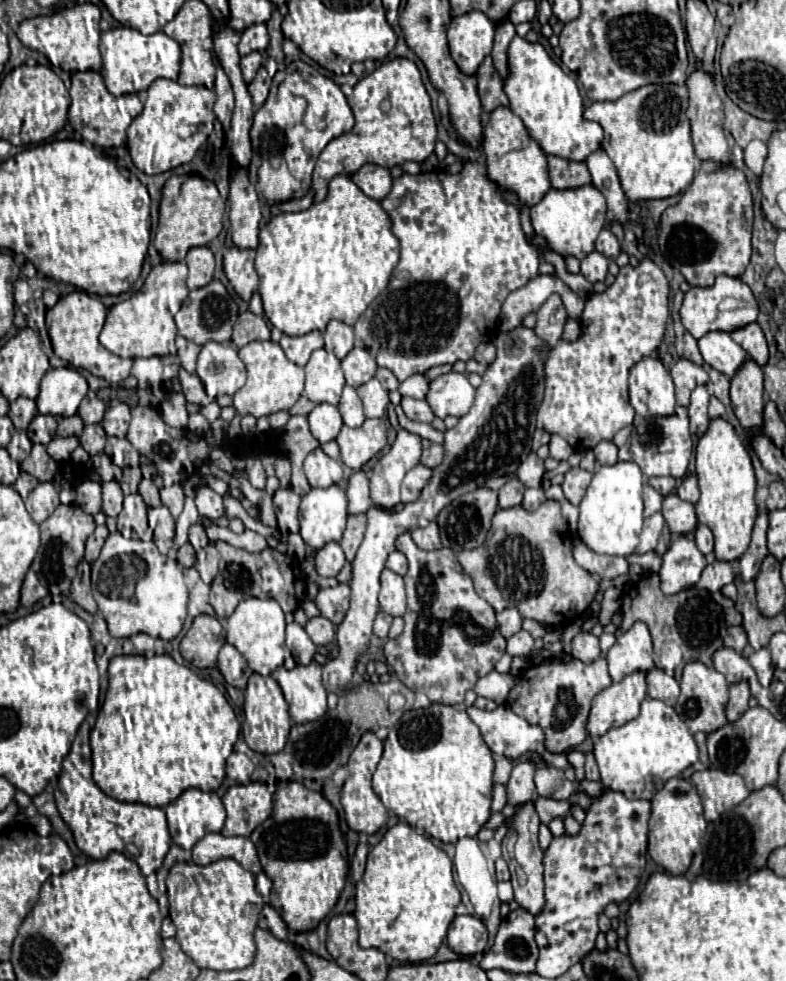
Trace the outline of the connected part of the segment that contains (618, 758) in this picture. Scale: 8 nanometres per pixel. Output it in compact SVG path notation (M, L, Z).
M646 698L638 718L624 726L610 728L594 742L594 758L606 788L622 792L626 798L652 800L654 792L658 792L670 778L676 778L688 766L698 762L698 746L672 706L662 704L662 700Z

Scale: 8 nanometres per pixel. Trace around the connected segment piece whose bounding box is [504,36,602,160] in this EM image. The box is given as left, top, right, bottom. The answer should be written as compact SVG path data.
M516 36L508 48L508 70L504 92L510 100L510 110L522 118L530 136L546 154L566 160L586 160L588 154L600 148L602 126L582 116L584 104L576 82L562 72L542 44L532 44Z

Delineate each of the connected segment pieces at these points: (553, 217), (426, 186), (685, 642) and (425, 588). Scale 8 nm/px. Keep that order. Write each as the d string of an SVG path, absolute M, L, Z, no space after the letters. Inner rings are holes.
M592 184L572 190L550 188L544 198L530 208L530 218L536 234L544 236L554 252L562 256L578 256L582 260L594 250L594 242L606 224L606 198Z
M466 162L462 172L458 172L458 174L446 174L446 172L422 172L422 174L416 174L416 176L402 174L400 178L394 180L390 194L386 198L382 198L380 204L390 214L392 232L400 240L400 262L398 262L398 266L396 266L396 270L392 274L392 280L390 280L388 288L376 296L376 300L368 306L368 310L354 324L356 342L360 346L364 346L370 352L370 356L374 356L378 366L384 366L384 368L392 370L394 376L400 382L404 382L414 372L426 372L428 368L434 368L434 366L440 366L440 364L454 364L458 360L464 360L464 362L470 360L474 356L474 350L476 350L478 344L490 342L496 336L496 332L498 332L498 316L500 316L500 308L502 308L506 296L510 292L522 288L528 280L532 280L536 276L536 272L538 272L538 266L540 266L538 250L532 244L526 242L526 236L522 232L520 208L514 206L514 204L504 202L500 186L488 180L486 166L482 166L478 162Z
M646 574L642 580L630 586L628 600L622 610L622 624L620 630L626 632L634 622L644 622L652 634L654 640L654 652L658 656L656 664L660 664L660 654L666 642L676 642L676 646L682 652L684 662L700 660L708 668L712 666L712 656L716 650L724 646L724 634L730 626L736 626L742 622L742 614L736 610L734 602L720 592L712 594L706 590L682 590L678 594L666 596L660 590L660 580L656 574Z
M408 532L400 534L394 542L396 550L400 550L408 558L408 572L404 576L406 596L408 596L408 610L404 618L404 632L388 640L384 644L386 662L394 668L396 676L416 692L424 692L432 702L440 704L462 704L466 690L474 688L478 678L486 676L494 670L494 664L504 656L506 638L500 634L494 618L494 608L482 600L472 586L472 578L462 570L454 552L450 548L440 548L434 552L420 550Z

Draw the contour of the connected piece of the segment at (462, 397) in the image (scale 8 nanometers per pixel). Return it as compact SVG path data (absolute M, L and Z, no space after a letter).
M450 372L430 382L426 402L430 404L432 412L438 418L446 418L446 416L460 418L470 410L474 402L474 394L476 394L476 388L468 382L466 374Z

